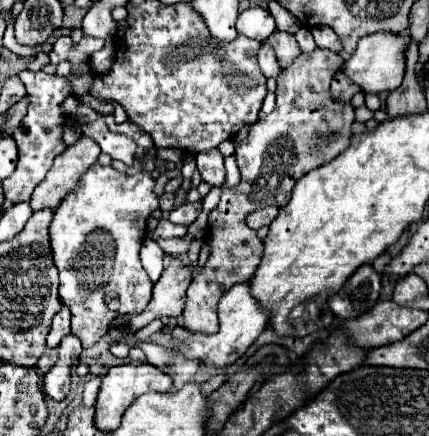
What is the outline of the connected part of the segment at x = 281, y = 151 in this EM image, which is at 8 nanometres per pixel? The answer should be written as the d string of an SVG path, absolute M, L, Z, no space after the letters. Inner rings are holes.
M325 49L313 53L301 53L289 67L285 67L277 79L277 103L271 115L251 125L247 139L237 149L237 167L241 171L241 183L233 189L225 189L219 205L209 213L209 261L201 273L191 281L187 289L185 325L179 315L177 325L193 333L213 335L219 331L217 303L231 285L249 279L257 271L264 254L264 244L255 230L249 229L245 217L257 209L277 205L283 207L291 189L299 177L315 167L321 167L347 149L351 139L351 123L355 121L353 107L349 103L335 103L329 93L333 75L341 69L343 59Z

